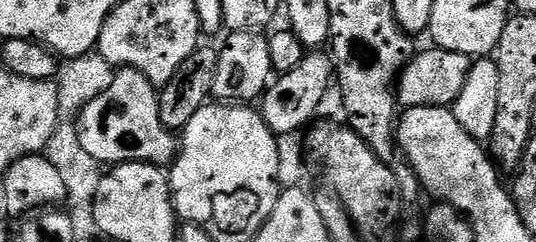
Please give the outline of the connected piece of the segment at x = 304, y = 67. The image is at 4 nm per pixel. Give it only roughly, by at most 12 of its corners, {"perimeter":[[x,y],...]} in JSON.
{"perimeter":[[327,51],[279,73],[258,100],[277,137],[299,133],[334,84]]}

